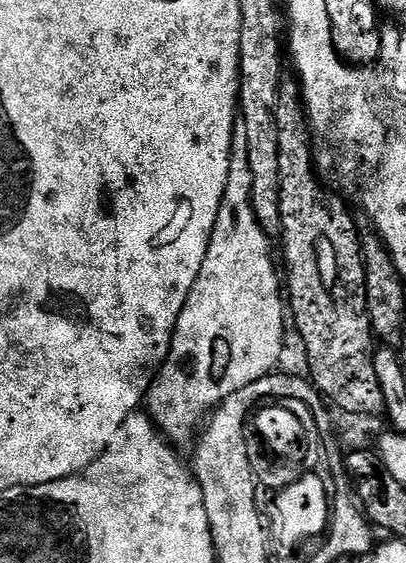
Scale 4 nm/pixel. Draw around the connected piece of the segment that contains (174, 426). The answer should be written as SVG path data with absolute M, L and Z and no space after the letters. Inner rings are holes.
M234 163L227 175L223 203L215 219L203 267L199 267L198 278L190 288L186 305L179 315L169 354L162 362L161 370L147 394L148 420L152 424L154 421L174 446L187 444L193 432L200 425L202 428L206 418L229 396L272 374L277 369L277 360L284 349L287 305L283 300L283 281L278 266L277 269L273 266L273 257L269 254L270 234L262 229L252 210L251 185L251 167L246 163Z

